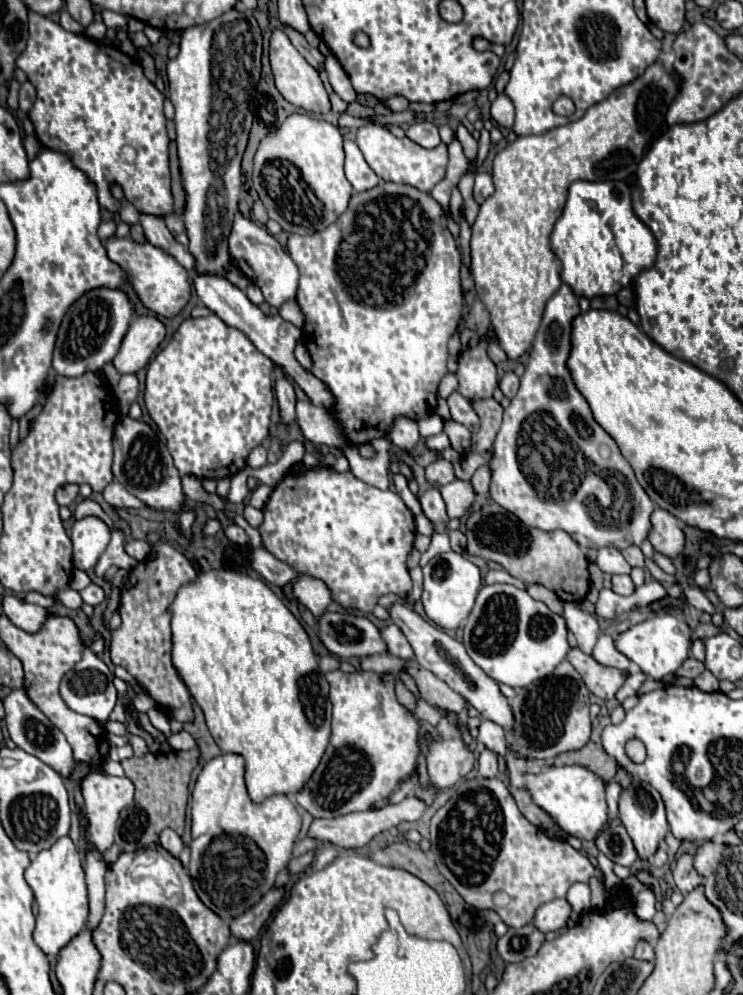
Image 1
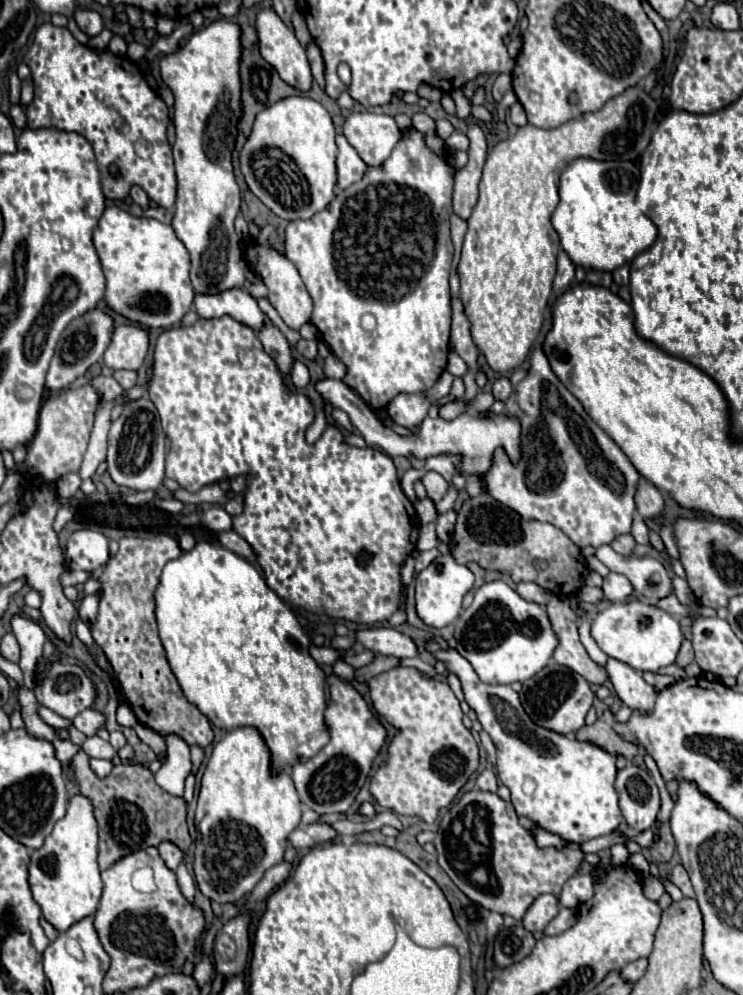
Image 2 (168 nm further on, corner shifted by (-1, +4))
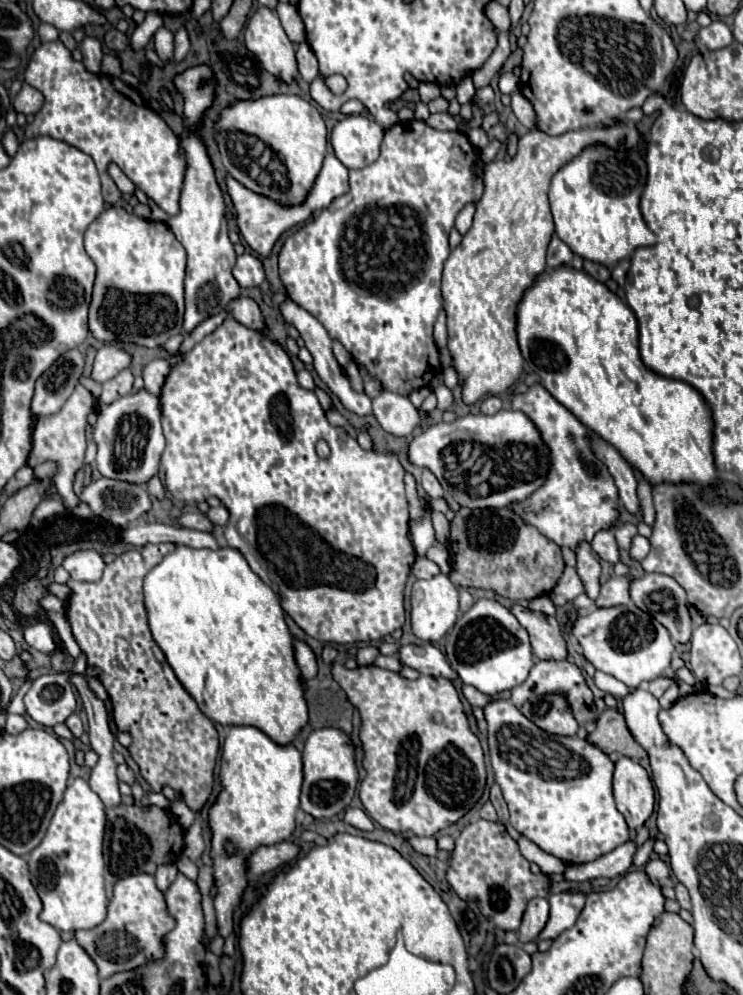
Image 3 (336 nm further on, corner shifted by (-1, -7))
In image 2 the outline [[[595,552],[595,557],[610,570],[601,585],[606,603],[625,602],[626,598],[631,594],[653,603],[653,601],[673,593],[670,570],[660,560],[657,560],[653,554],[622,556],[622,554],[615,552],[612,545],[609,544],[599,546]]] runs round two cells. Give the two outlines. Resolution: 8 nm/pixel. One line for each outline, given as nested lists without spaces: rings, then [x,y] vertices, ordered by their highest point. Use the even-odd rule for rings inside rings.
[[[605,544],[595,550],[595,557],[612,572],[624,574],[632,583],[634,595],[653,603],[673,593],[672,574],[653,554],[622,556]]]
[[[610,571],[603,579],[601,587],[606,603],[625,602],[629,595],[634,594],[630,580],[617,572]]]

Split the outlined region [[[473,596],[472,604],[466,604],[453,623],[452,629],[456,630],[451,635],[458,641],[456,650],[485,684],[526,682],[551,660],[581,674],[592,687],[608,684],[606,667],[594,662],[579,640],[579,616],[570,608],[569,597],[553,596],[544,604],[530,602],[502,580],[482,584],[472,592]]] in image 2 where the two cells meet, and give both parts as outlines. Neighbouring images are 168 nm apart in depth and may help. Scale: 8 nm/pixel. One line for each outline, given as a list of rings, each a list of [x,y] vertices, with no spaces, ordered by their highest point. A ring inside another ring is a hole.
[[[502,580],[482,584],[472,592],[471,598],[473,596],[472,604],[466,604],[453,623],[452,629],[456,630],[452,631],[451,635],[458,641],[456,650],[470,662],[482,682],[500,685],[523,683],[551,662],[559,639],[550,623],[547,603],[538,604],[522,598],[516,589],[510,588],[510,585]]]
[[[553,596],[547,602],[550,623],[559,639],[552,660],[581,674],[592,687],[608,684],[606,667],[594,662],[579,640],[577,630],[579,616],[570,608],[569,599],[569,597]]]

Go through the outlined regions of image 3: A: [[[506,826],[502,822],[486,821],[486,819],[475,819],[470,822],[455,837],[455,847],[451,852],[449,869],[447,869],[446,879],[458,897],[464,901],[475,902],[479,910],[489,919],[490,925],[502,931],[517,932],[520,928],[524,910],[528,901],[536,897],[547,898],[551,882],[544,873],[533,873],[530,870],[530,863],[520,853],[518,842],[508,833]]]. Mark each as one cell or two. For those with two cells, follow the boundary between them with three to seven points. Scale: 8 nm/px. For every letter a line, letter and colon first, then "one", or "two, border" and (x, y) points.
A: one

